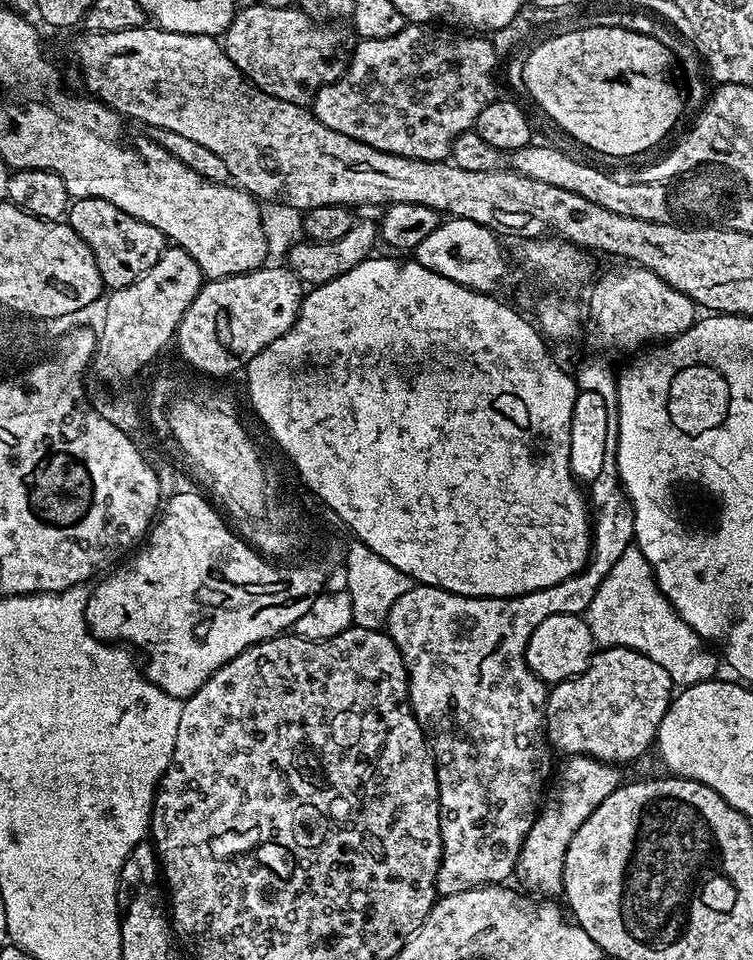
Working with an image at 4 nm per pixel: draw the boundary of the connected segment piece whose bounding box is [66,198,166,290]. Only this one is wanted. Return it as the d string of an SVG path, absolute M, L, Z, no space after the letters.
M102 198L73 199L68 205L66 223L83 238L94 254L101 285L108 290L130 286L142 274L146 274L146 270L150 270L158 258L162 258L166 247L162 230L118 210L118 206Z

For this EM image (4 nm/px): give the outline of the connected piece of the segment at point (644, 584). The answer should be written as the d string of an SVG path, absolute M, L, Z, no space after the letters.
M629 546L622 550L622 558L614 562L614 570L598 586L590 602L586 619L593 641L601 649L629 648L646 654L650 662L658 662L666 674L670 674L673 685L687 686L710 680L717 675L716 656L707 652L705 641L677 612L656 584L650 562L642 550Z

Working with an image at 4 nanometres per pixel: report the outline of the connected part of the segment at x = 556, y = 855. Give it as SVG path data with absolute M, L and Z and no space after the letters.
M569 756L563 762L565 764L561 766L560 773L556 776L556 785L553 788L551 785L547 789L546 799L537 811L530 826L530 834L526 834L515 870L515 875L520 876L521 882L529 888L529 890L527 889L529 893L541 892L544 895L541 897L544 898L556 898L556 896L559 897L563 893L564 859L566 858L566 850L570 846L570 838L574 838L578 826L582 826L582 822L586 822L586 818L590 818L590 814L594 814L596 807L622 784L622 779L620 780L621 769L619 767L603 760L596 760L593 756Z

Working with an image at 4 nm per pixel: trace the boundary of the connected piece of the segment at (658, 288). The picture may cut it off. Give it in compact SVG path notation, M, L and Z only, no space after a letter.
M624 266L608 272L592 288L592 297L588 304L592 307L592 328L604 348L613 348L616 352L632 352L643 346L647 340L667 342L674 336L681 336L687 328L692 327L698 319L698 305L689 296L674 290L658 274L639 266Z

